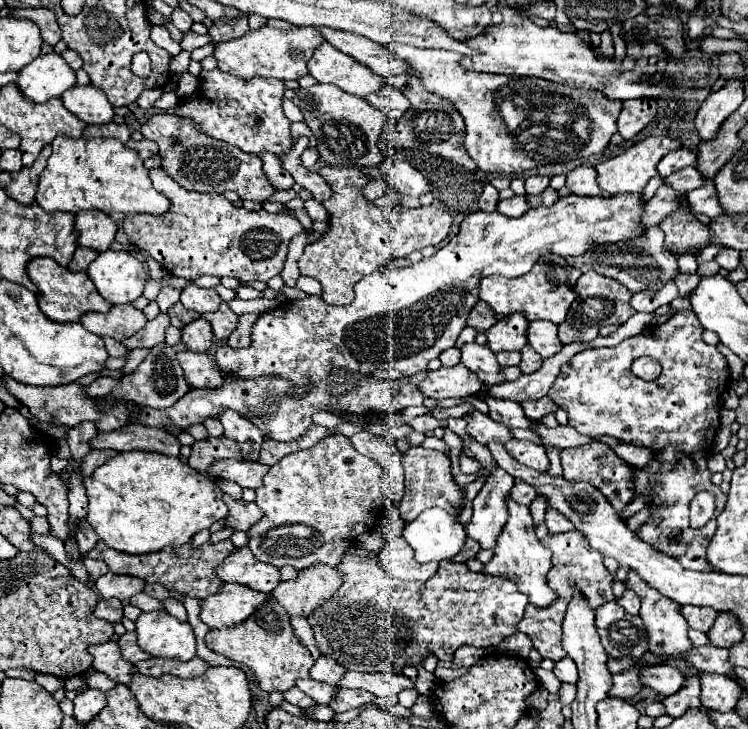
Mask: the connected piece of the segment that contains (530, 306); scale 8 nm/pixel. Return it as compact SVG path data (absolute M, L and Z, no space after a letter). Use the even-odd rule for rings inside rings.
M545 255L539 261L547 261L547 263L537 263L527 275L515 277L515 279L507 279L501 275L493 275L493 277L485 277L481 279L481 289L479 289L479 297L489 303L493 307L495 313L499 315L511 315L511 313L523 313L529 321L551 321L555 325L563 323L567 319L567 313L571 309L571 303L575 301L575 285L577 279L581 277L581 271L567 265L567 261L559 255Z

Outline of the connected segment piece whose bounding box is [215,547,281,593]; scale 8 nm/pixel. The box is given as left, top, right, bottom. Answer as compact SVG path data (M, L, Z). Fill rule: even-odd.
M249 547L235 549L217 565L215 573L225 583L239 583L263 593L271 593L281 581L279 569L255 559Z

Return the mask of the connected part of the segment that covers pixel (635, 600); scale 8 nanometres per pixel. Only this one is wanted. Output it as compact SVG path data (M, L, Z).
M629 589L617 599L617 605L621 605L631 615L637 615L639 613L639 603L641 603L641 599L637 597L637 593L633 593Z

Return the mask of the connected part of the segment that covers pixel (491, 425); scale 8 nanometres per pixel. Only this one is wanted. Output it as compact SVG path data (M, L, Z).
M471 411L465 415L467 421L467 431L475 437L475 441L479 441L481 445L487 445L489 441L497 439L497 441L509 441L513 435L505 425L497 425L497 421L489 419L485 413L479 411Z

